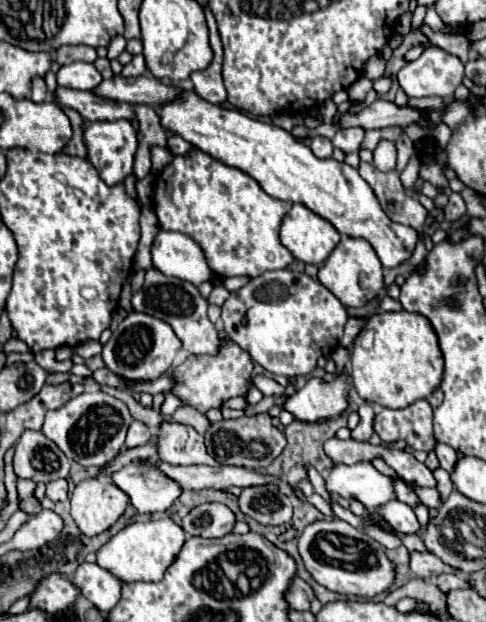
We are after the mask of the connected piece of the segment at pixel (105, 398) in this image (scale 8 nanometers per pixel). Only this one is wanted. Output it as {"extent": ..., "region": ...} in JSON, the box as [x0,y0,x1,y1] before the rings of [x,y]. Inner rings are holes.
{"extent":[42,391,132,467],"region":[[[92,391],[92,393],[82,393],[78,397],[72,397],[68,405],[52,413],[46,413],[42,433],[48,439],[52,439],[70,461],[76,461],[82,467],[90,467],[90,465],[102,467],[124,445],[124,437],[130,421],[132,421],[130,411],[122,401],[102,391]]]}

